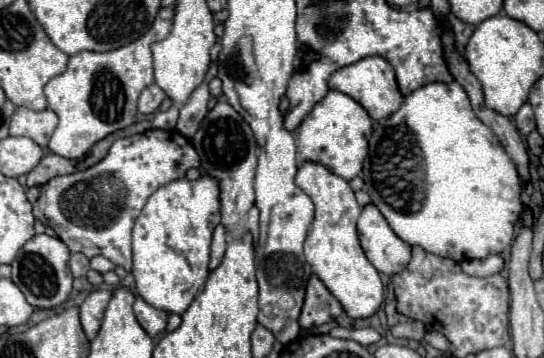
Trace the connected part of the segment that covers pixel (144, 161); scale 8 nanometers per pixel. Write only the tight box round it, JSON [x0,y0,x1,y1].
[41,128,201,272]

